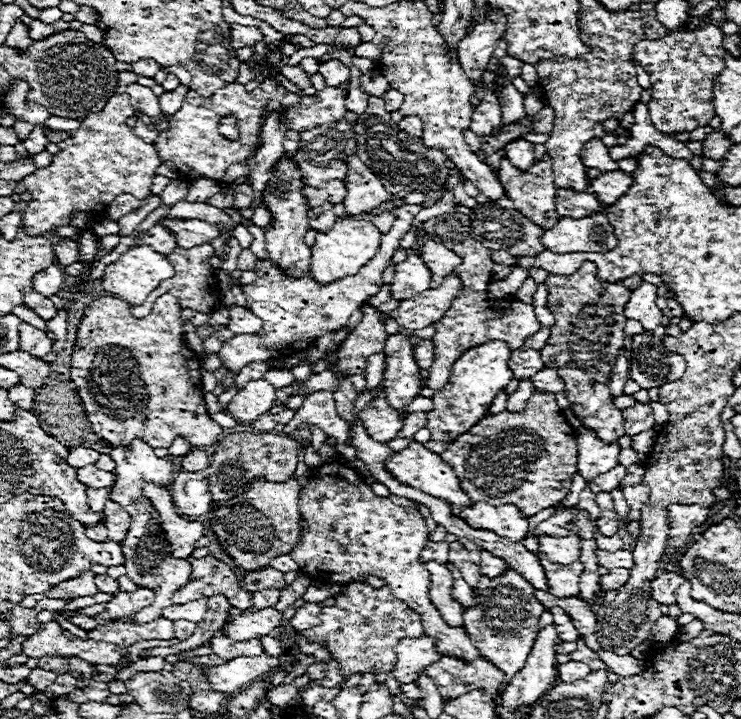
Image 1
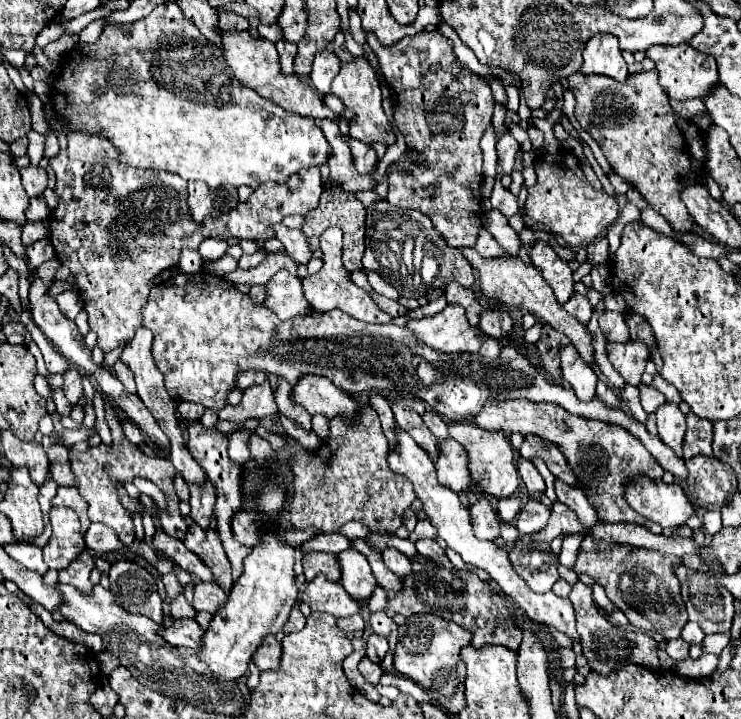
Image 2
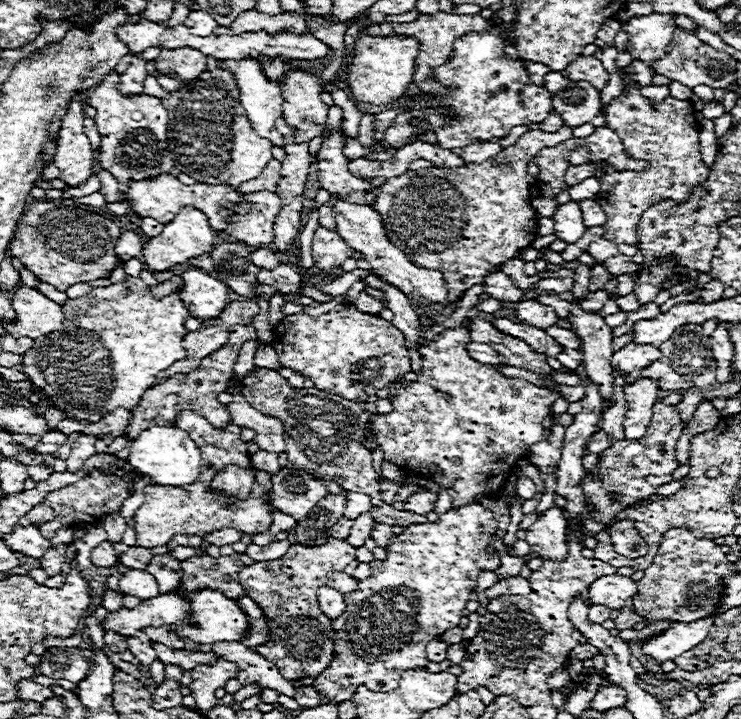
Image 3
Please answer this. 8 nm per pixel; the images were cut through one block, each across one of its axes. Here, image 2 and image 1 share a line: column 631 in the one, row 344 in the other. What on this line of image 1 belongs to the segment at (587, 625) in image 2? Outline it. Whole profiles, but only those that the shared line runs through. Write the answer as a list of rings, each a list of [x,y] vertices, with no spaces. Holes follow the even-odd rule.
[[[634,334],[630,342],[630,380],[634,380],[640,388],[660,388],[660,384],[678,380],[686,370],[686,360],[680,354],[670,352],[662,340],[656,340],[648,334]]]

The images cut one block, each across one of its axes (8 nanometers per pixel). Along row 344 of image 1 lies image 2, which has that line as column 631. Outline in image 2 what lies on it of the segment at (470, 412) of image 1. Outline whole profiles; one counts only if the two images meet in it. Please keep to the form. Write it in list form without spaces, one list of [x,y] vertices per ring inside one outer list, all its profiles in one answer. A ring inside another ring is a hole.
[[[638,476],[624,486],[624,498],[632,510],[662,528],[678,528],[694,514],[684,490],[678,484],[664,484],[648,476]]]

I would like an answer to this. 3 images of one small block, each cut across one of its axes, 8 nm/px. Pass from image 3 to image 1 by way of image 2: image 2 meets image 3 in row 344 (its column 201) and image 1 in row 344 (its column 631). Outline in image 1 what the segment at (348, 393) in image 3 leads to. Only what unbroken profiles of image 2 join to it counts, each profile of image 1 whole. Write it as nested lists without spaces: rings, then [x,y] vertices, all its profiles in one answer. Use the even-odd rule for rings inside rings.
[[[420,340],[416,344],[416,364],[420,368],[430,368],[434,360],[434,344],[432,340]]]

